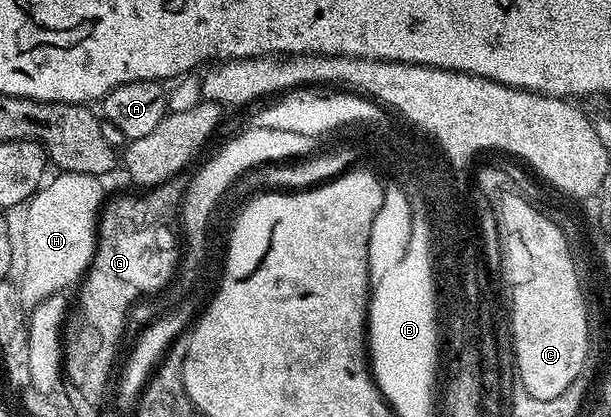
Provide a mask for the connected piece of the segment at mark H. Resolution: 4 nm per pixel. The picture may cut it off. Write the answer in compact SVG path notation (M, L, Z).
M66 171L56 174L56 178L49 184L49 182L39 189L37 193L30 199L27 208L28 212L24 220L24 256L26 258L24 262L24 268L22 270L22 278L18 280L18 291L20 292L21 304L25 309L32 310L44 299L50 298L51 295L61 293L65 291L65 287L70 283L77 283L86 272L87 267L90 266L90 262L94 257L95 248L97 246L97 220L100 216L100 209L106 200L104 196L104 188L101 184L103 182L97 175L84 174L84 173L68 173Z

